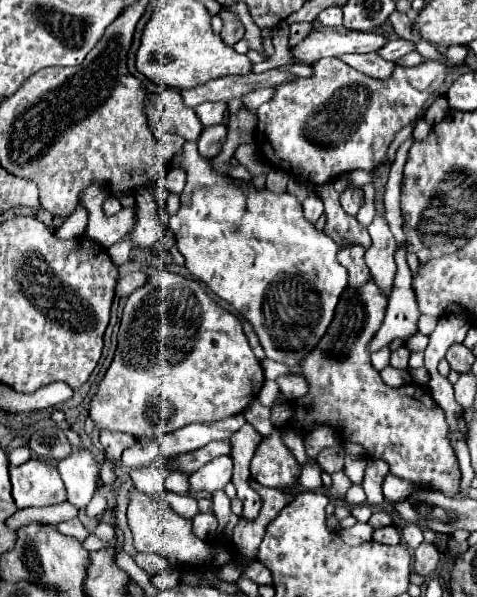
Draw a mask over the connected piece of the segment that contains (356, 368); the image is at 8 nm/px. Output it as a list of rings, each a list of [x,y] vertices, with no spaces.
[[[371,277],[361,289],[347,287],[343,291],[327,333],[321,337],[319,345],[299,363],[301,375],[307,379],[309,391],[307,395],[293,401],[293,415],[289,419],[289,425],[297,429],[301,437],[305,437],[315,427],[329,423],[343,423],[343,441],[359,443],[363,447],[365,457],[385,461],[391,467],[391,473],[401,479],[423,485],[427,489],[433,487],[435,491],[455,497],[459,495],[461,471],[455,449],[451,445],[451,429],[445,419],[445,411],[435,403],[429,387],[419,387],[415,383],[403,387],[389,387],[383,383],[379,371],[373,369],[371,365],[369,343],[385,319],[387,303],[389,299]]]

